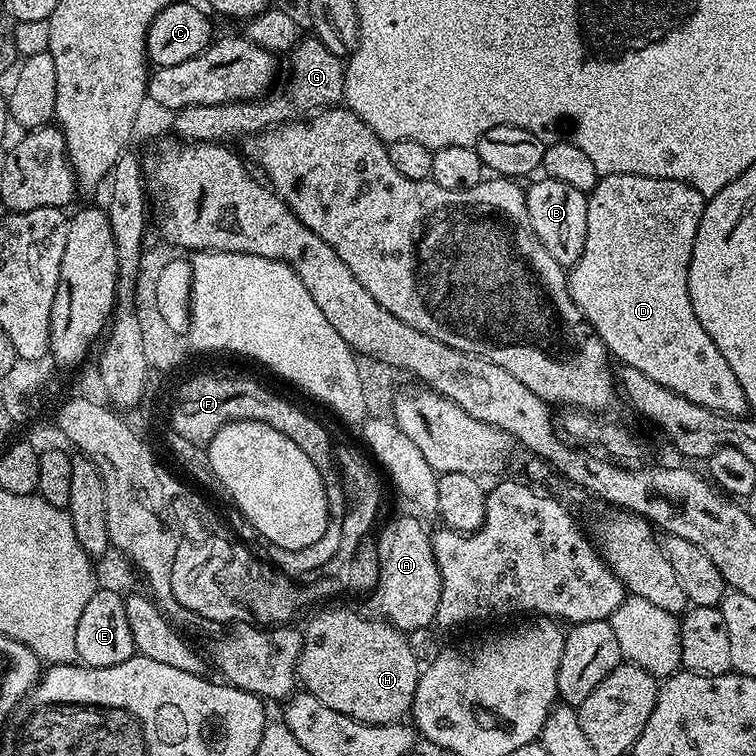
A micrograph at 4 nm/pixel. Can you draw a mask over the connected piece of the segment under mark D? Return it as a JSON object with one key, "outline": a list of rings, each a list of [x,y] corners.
{"outline":[[[610,174],[601,176],[595,190],[587,193],[588,213],[586,214],[586,246],[582,250],[582,258],[568,272],[568,289],[574,298],[574,302],[582,310],[585,320],[590,322],[592,329],[600,335],[602,342],[608,347],[609,353],[623,366],[634,366],[634,370],[642,370],[646,378],[654,378],[663,388],[674,390],[674,394],[682,394],[690,402],[698,406],[706,406],[715,412],[721,412],[724,416],[738,416],[741,418],[749,415],[750,409],[746,402],[746,394],[742,394],[742,386],[738,378],[734,378],[734,370],[730,370],[730,362],[722,358],[718,346],[702,330],[702,322],[698,322],[698,314],[694,314],[694,306],[690,302],[690,290],[688,289],[688,271],[690,270],[690,258],[694,250],[694,238],[698,234],[698,222],[702,222],[702,214],[706,197],[694,186],[686,182],[678,182],[670,178],[646,178],[634,174]]]}

